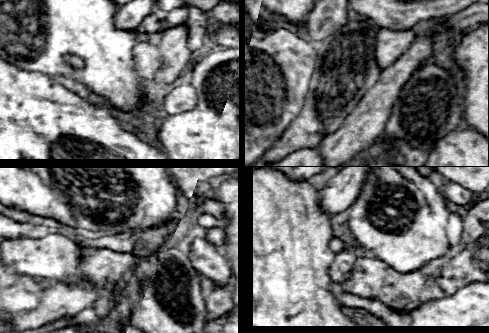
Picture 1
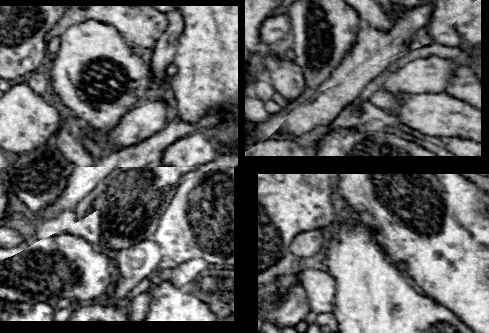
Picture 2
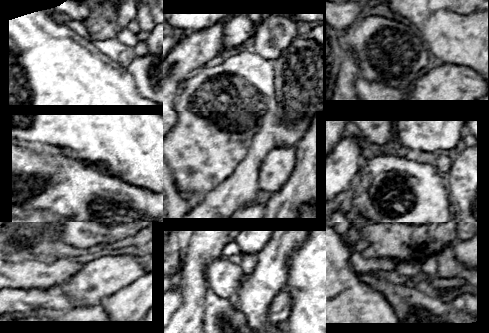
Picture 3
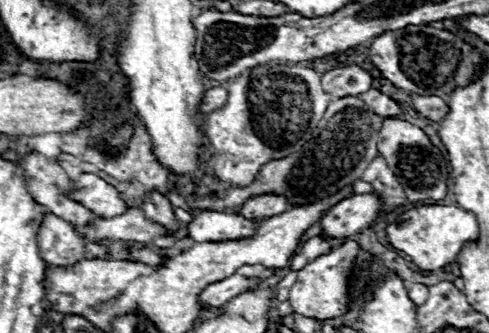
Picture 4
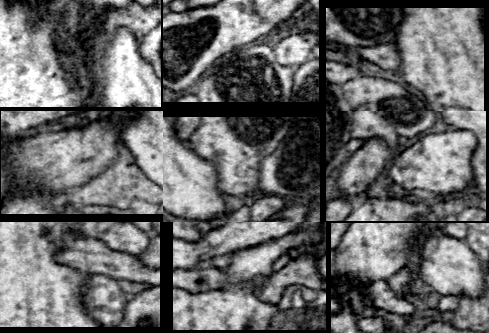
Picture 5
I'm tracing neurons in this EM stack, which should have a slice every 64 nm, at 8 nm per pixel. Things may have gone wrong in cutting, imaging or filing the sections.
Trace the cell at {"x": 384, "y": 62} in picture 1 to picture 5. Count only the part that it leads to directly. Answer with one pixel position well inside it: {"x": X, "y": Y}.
{"x": 336, "y": 74}

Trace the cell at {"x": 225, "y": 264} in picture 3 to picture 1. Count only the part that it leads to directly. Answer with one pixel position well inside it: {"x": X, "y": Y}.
{"x": 204, "y": 257}

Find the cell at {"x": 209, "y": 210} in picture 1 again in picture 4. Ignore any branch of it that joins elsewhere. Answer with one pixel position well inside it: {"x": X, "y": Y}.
{"x": 213, "y": 226}

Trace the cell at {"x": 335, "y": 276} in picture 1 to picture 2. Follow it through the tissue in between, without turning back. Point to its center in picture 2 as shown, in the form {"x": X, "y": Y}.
{"x": 164, "y": 51}

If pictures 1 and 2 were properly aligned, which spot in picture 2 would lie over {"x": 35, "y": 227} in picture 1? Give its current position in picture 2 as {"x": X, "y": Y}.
{"x": 453, "y": 150}

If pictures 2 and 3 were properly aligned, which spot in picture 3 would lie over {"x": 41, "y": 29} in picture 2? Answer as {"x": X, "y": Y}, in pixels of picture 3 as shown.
{"x": 467, "y": 207}

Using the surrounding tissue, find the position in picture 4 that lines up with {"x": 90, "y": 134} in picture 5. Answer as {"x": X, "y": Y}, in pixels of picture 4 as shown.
{"x": 107, "y": 91}

